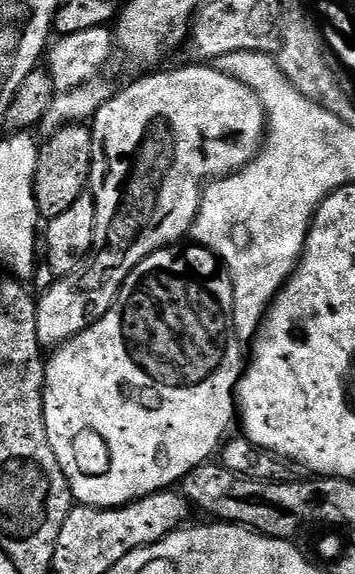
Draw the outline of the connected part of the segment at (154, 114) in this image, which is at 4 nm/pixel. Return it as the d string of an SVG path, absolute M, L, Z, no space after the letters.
M197 65L201 66L165 70L162 74L149 72L146 78L131 83L118 94L116 91L105 103L96 107L91 118L93 167L89 173L91 193L97 205L91 261L84 267L78 282L64 286L61 283L64 281L54 281L57 283L53 290L36 299L37 332L42 347L56 348L98 322L113 307L127 276L144 258L156 250L180 243L184 239L181 237L192 231L206 183L228 178L242 170L261 149L267 119L259 96L255 96L247 84L231 74L224 74L216 65Z

